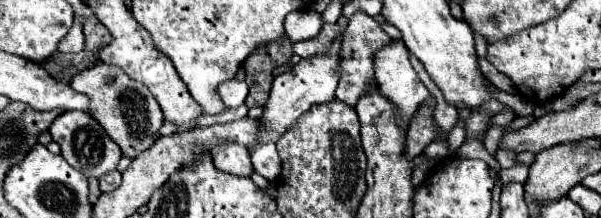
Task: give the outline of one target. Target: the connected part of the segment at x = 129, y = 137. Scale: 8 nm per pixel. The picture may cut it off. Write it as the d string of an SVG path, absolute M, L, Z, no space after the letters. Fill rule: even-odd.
M98 65L76 73L70 79L70 87L78 93L90 97L90 113L92 117L106 129L106 133L120 145L122 153L134 159L142 149L148 149L158 137L158 129L162 127L162 111L154 101L152 93L144 89L142 83L130 79L116 65Z

